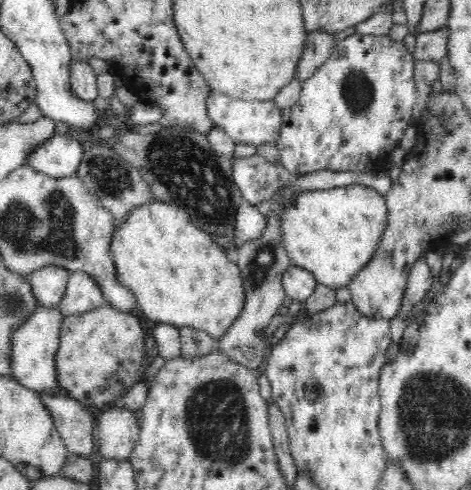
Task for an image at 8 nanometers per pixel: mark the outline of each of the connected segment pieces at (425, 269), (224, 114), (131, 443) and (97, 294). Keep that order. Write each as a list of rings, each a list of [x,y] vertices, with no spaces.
[[[424,249],[422,256],[416,260],[414,266],[410,269],[404,296],[402,299],[401,309],[396,315],[400,318],[408,316],[409,310],[420,301],[426,301],[426,293],[434,284],[434,277],[430,275],[430,266],[426,263],[426,253],[429,250]]]
[[[208,93],[206,102],[207,115],[214,127],[223,128],[228,136],[238,143],[261,144],[272,143],[278,140],[282,128],[282,111],[273,100],[257,101],[254,99],[233,99],[226,94]]]
[[[116,403],[98,412],[98,446],[103,459],[127,460],[140,436],[140,421],[134,411]]]
[[[71,271],[64,296],[58,306],[64,317],[84,314],[106,304],[102,289],[89,274]]]

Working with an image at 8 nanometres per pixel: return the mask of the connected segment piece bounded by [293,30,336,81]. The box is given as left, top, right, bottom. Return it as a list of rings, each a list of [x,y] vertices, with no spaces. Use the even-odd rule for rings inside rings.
[[[321,30],[308,33],[293,79],[305,81],[310,78],[330,58],[335,44],[334,33]]]

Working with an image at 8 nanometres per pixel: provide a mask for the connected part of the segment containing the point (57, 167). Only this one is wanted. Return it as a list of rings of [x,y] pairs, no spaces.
[[[53,134],[35,146],[26,164],[52,178],[76,175],[84,154],[81,142],[68,134]]]

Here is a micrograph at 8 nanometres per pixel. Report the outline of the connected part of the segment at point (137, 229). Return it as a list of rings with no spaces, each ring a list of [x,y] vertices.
[[[155,200],[154,202],[139,206],[138,208],[133,208],[127,214],[125,221],[117,225],[109,249],[115,269],[117,270],[118,280],[135,296],[140,312],[156,323],[168,323],[176,325],[179,328],[182,326],[192,327],[196,330],[207,332],[213,339],[218,341],[219,338],[229,330],[230,325],[233,324],[234,320],[236,320],[237,316],[241,313],[245,301],[245,290],[239,266],[236,262],[230,261],[228,257],[226,257],[224,248],[217,245],[211,239],[210,234],[205,230],[198,228],[191,220],[191,216],[176,203]]]

